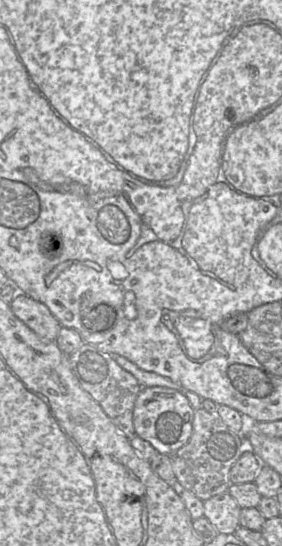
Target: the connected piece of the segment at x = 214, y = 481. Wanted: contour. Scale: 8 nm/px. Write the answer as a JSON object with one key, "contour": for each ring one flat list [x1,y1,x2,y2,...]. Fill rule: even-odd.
{"contour":[[203,408,195,410,193,433,187,444,171,456,175,473,174,484,179,489,186,489,202,501,214,495,228,491,231,483,230,470,246,449,246,439,240,432,230,429,217,413,209,413]]}

